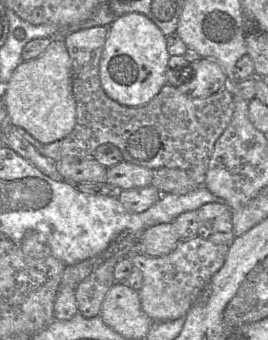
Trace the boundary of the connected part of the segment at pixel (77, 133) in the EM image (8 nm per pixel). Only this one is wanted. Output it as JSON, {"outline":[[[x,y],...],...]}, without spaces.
{"outline":[[[96,26],[75,32],[64,37],[72,67],[72,92],[76,104],[76,117],[73,130],[61,140],[43,144],[20,127],[16,135],[30,143],[40,154],[60,161],[64,158],[92,158],[95,149],[105,143],[115,145],[122,153],[123,160],[150,169],[162,167],[185,171],[197,184],[205,185],[205,176],[214,145],[229,125],[234,111],[234,96],[226,87],[203,98],[192,98],[181,93],[177,87],[165,84],[160,92],[147,104],[139,107],[123,106],[112,100],[104,92],[99,78],[99,62],[108,36],[108,27]]]}

